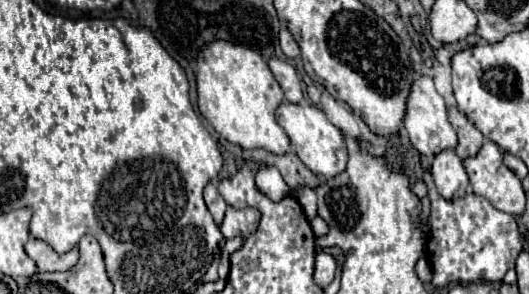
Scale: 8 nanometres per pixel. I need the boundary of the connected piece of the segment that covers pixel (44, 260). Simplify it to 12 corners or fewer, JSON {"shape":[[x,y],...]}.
{"shape":[[30,237],[26,253],[38,271],[70,271],[78,249],[58,255],[48,243]]}

